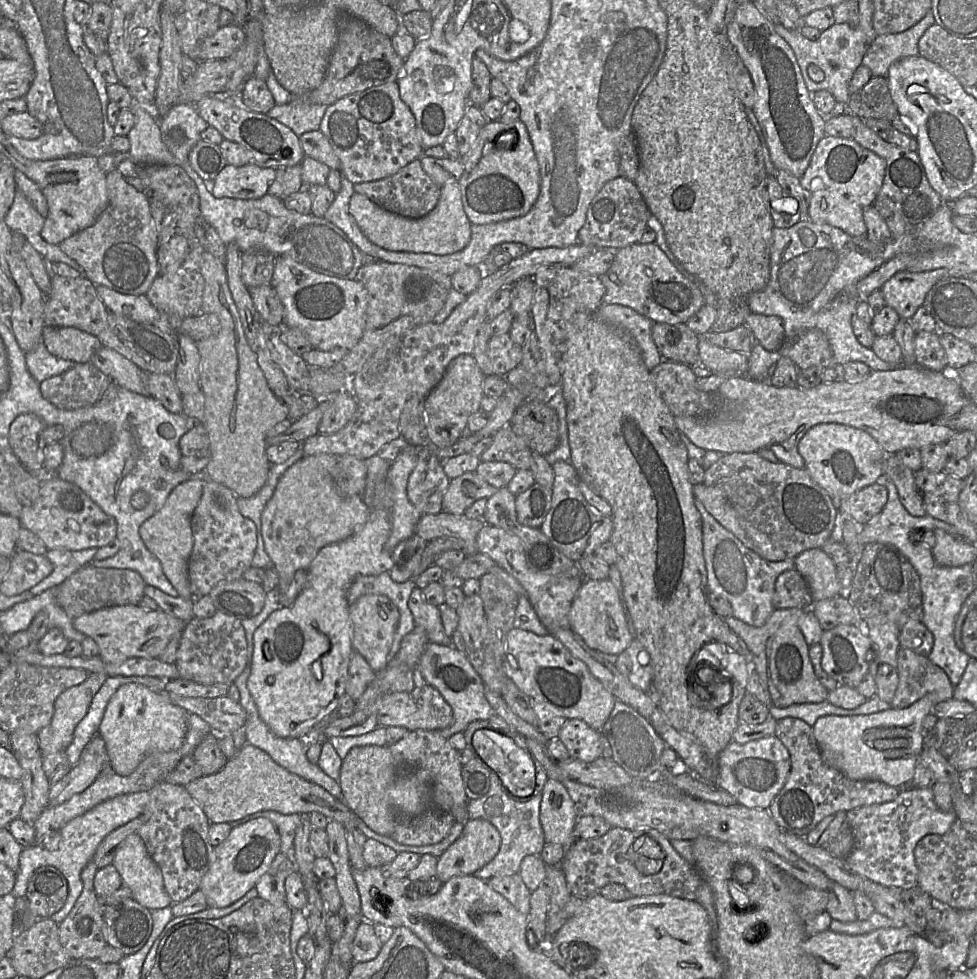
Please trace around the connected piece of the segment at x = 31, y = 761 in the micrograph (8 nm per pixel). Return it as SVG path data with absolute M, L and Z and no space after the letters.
M13 732L10 749L23 770L21 783L25 801L19 818L34 823L49 807L50 783L42 770L42 756L36 734Z

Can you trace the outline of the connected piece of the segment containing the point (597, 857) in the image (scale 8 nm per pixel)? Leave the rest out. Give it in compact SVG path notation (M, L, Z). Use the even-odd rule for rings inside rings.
M612 827L598 838L575 839L566 847L560 867L571 894L583 899L599 894L608 884L619 884L634 896L665 894L696 900L697 891L704 881L697 868L675 850L670 840L651 828L628 830Z

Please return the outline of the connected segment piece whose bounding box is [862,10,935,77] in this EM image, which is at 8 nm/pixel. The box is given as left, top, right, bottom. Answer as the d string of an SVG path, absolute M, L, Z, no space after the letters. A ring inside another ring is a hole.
M930 10L923 19L908 30L896 34L876 35L863 57L862 64L870 69L872 76L886 77L890 65L895 61L908 56L918 56L919 39L934 23L933 13Z

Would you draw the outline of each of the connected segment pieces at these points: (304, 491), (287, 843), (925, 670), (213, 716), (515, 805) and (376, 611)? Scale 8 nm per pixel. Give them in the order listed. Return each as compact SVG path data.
M333 454L302 457L279 478L261 514L264 547L279 575L279 591L287 589L298 570L308 569L321 548L351 537L369 517L369 508L361 497L346 496L338 489L332 477L336 464Z
M266 810L250 814L240 820L230 822L231 828L235 828L251 819L264 817L275 826L280 836L280 852L287 853L293 848L296 828L300 822L300 814L281 814L276 811Z
M901 647L897 653L898 686L892 708L906 709L927 694L935 694L938 703L953 699L954 686L943 669L927 657Z
M165 694L173 704L206 721L214 733L230 733L246 725L246 711L240 702L234 701L228 695L216 698L193 698Z
M531 757L536 768L536 786L533 794L529 797L516 798L501 783L494 771L490 771L490 788L486 795L479 799L467 802L469 819L483 819L496 827L501 836L501 846L497 855L485 866L474 873L474 876L484 881L489 881L498 875L518 874L522 860L528 855L539 856L546 842L540 823L540 804L542 794L538 794L539 770Z
M367 594L349 605L352 623L352 649L360 653L374 672L386 668L390 661L389 652L399 622L397 606L385 595Z

